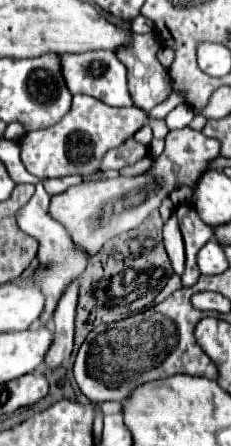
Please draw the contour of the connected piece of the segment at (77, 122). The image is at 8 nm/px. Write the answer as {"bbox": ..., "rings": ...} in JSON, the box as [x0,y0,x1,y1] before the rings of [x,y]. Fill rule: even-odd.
{"bbox":[20,95,148,179],"rings":[[[74,95],[72,109],[68,115],[52,127],[30,131],[20,139],[22,163],[38,179],[82,175],[90,177],[100,171],[102,157],[106,151],[120,147],[128,137],[132,137],[144,123],[148,113],[138,107],[110,107],[88,95]]]}

